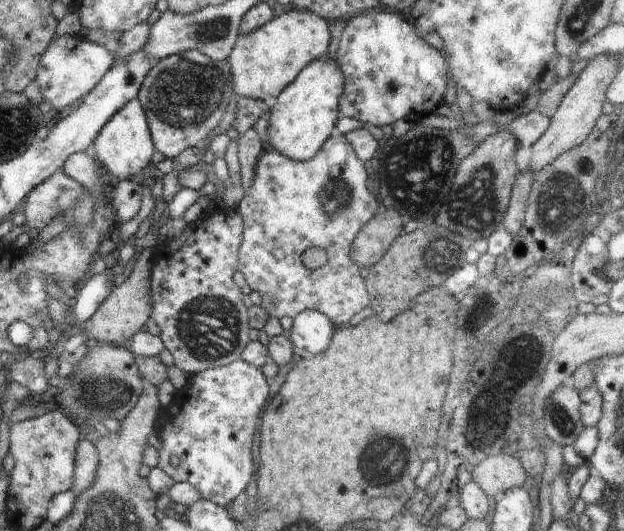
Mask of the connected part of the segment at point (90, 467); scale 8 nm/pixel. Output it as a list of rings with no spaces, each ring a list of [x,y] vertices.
[[[86,439],[79,442],[74,465],[73,487],[70,492],[76,497],[91,489],[99,467],[96,446]]]

